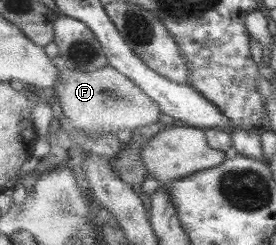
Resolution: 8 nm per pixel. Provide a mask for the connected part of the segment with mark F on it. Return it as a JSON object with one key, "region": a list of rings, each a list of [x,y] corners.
{"region":[[[59,58],[55,61],[61,71],[60,81],[54,87],[61,111],[77,130],[87,136],[103,137],[105,133],[116,134],[122,129],[134,131],[158,122],[164,114],[156,100],[108,63],[96,71],[74,71],[65,66]]]}

